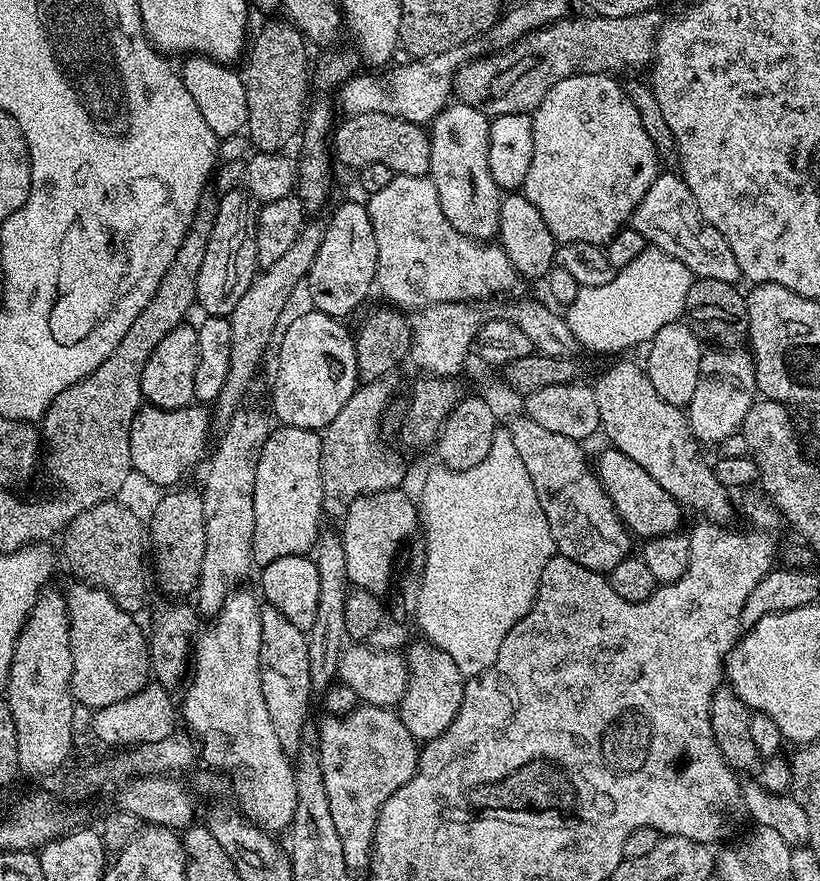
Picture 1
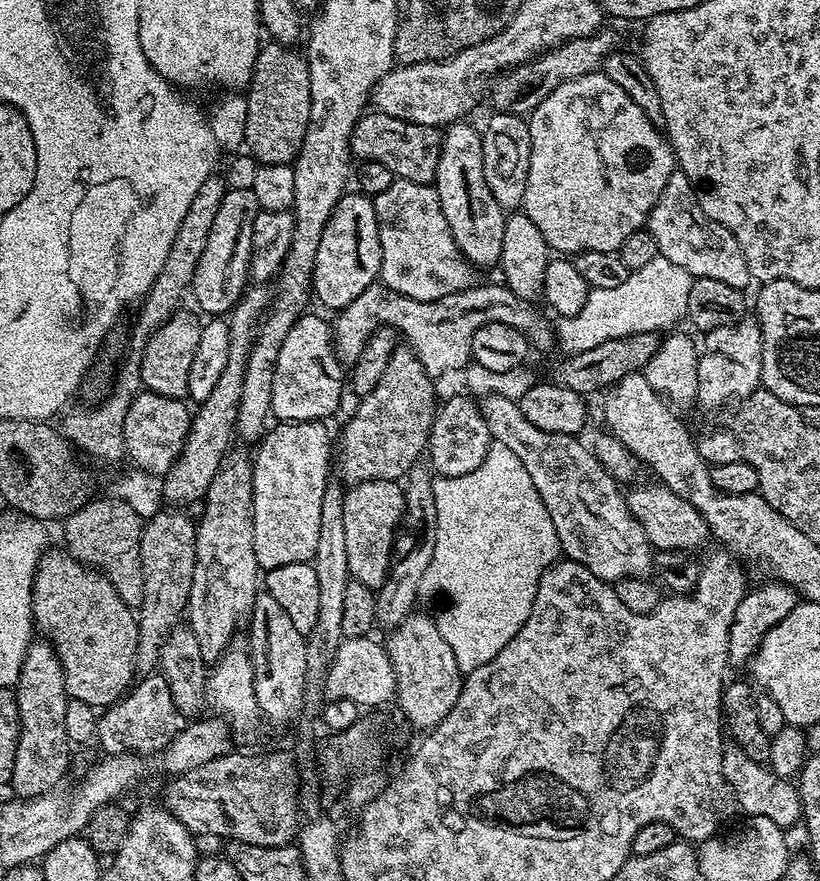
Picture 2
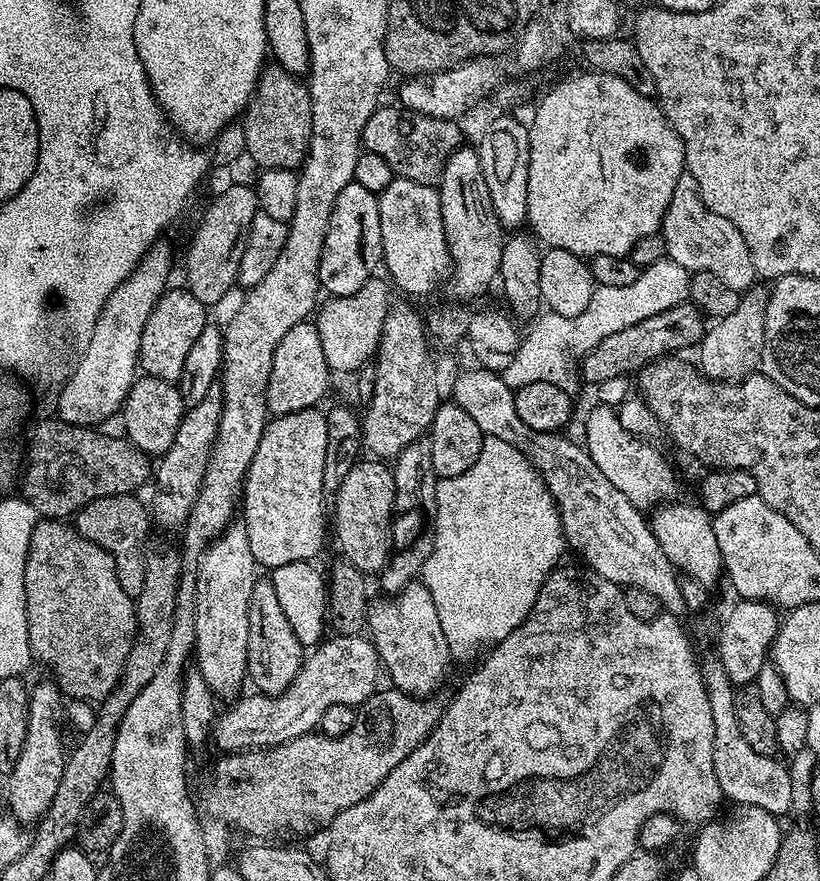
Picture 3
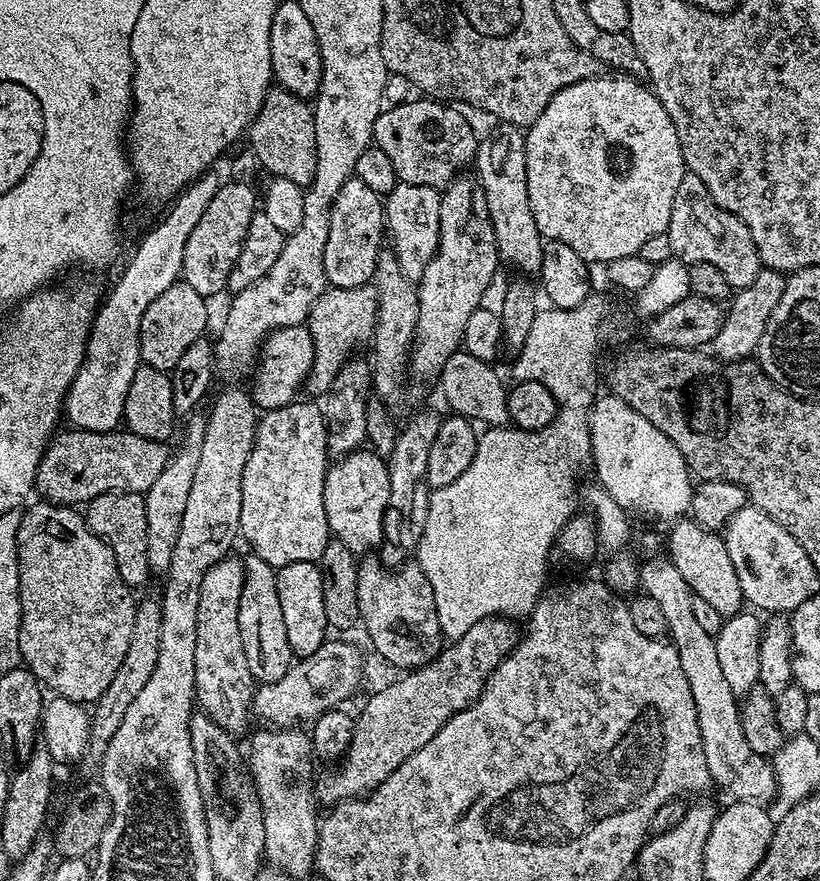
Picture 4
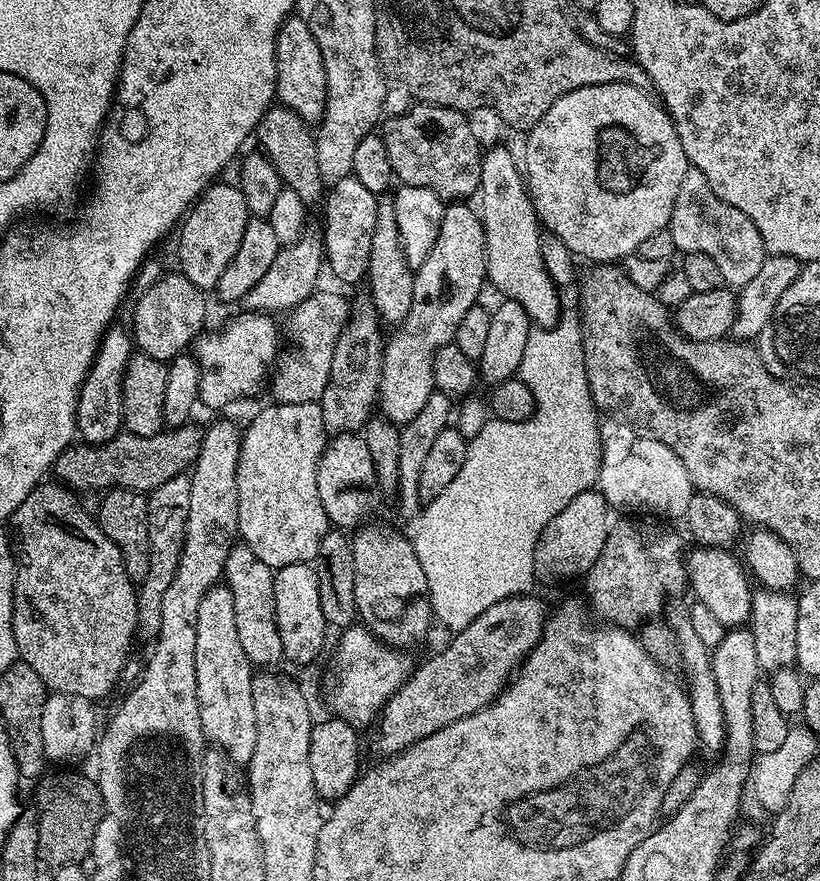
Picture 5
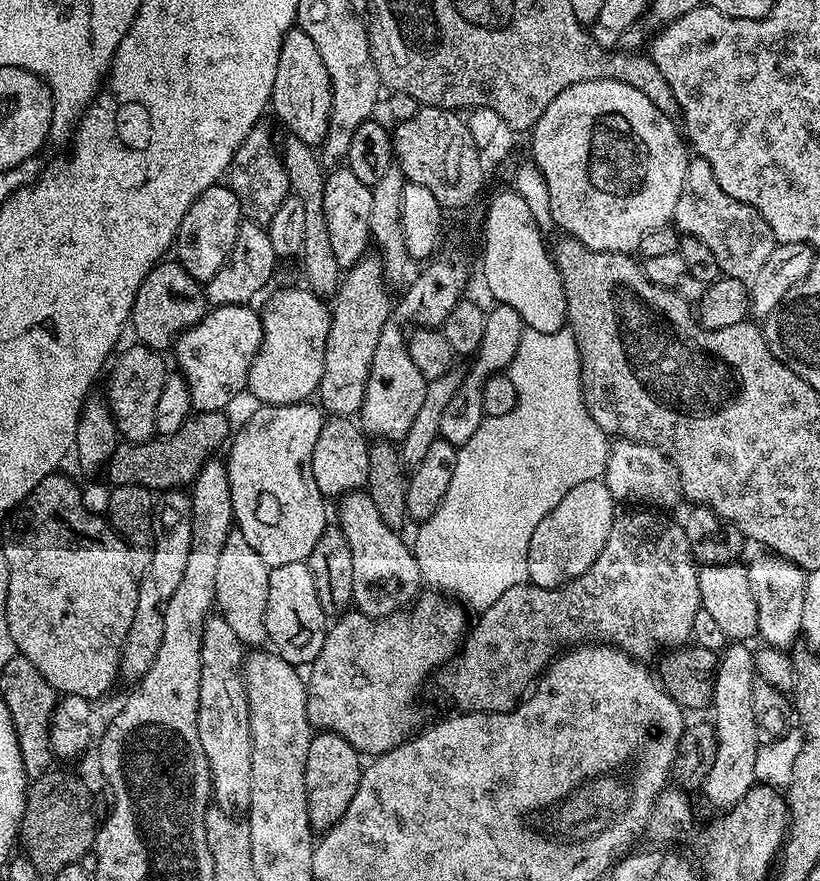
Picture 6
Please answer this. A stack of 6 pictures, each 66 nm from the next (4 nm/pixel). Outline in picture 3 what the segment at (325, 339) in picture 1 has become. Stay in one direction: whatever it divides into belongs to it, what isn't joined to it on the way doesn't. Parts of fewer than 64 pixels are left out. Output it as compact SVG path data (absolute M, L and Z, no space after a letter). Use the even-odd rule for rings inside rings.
M305 322L294 326L282 342L278 342L278 350L274 354L274 366L270 370L270 382L268 383L268 410L273 417L294 414L303 408L315 408L321 402L320 399L328 392L328 379L330 373L326 366L326 354L322 354L322 338L318 336L315 323Z

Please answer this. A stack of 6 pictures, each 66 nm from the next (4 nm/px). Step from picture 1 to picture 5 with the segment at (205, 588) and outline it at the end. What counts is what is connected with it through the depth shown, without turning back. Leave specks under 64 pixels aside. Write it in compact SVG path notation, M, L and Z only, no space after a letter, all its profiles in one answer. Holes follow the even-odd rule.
M217 586L208 591L198 602L198 638L194 638L194 678L198 690L198 714L205 737L215 747L223 750L233 765L247 766L254 754L254 742L258 742L258 726L254 722L254 690L252 677L254 665L242 650L238 639L238 625L234 622L234 594L227 586Z

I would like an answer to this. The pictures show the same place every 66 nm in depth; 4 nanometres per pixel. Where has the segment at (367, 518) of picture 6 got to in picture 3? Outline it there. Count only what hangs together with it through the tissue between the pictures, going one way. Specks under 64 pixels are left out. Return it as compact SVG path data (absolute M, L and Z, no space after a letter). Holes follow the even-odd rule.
M413 582L395 593L391 598L373 599L368 605L367 631L372 645L380 655L380 662L385 673L392 675L391 687L405 692L408 696L427 697L428 692L448 672L448 663L453 663L452 651L448 649L446 634L442 634L442 622L438 622L438 610L430 598L430 590L422 582Z

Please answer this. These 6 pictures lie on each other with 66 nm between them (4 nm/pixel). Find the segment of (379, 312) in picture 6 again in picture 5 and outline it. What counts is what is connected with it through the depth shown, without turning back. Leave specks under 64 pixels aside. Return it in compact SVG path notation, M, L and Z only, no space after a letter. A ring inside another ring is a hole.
M364 302L351 309L348 317L348 324L342 330L338 342L334 346L334 362L330 362L330 382L326 382L326 390L322 390L319 398L322 418L325 429L333 433L355 432L359 433L364 427L364 423L374 414L374 409L378 404L380 394L380 367L384 357L384 345L386 343L385 333L380 333L382 321L376 314L371 303Z

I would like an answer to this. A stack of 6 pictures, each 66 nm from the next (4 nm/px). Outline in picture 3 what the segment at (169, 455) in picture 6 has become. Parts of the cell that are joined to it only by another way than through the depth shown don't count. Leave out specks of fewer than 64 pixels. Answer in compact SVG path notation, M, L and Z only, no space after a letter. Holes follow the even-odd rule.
M59 418L46 420L36 425L29 438L26 448L26 464L22 466L20 476L20 494L24 500L34 506L37 515L45 519L67 519L75 515L80 508L88 505L96 498L131 495L137 493L152 476L151 457L138 450L125 437L110 436L100 430L78 427L68 424Z

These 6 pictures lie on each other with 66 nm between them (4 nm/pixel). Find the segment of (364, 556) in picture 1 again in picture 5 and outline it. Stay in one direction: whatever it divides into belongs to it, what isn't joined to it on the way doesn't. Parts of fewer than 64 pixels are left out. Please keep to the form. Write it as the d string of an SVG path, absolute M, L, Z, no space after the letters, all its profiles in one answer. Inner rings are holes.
M355 432L335 433L325 443L316 467L316 477L318 498L322 498L328 519L337 529L356 530L369 519L367 516L376 508L378 489L374 478L374 458L370 458L370 449L366 446L363 435Z

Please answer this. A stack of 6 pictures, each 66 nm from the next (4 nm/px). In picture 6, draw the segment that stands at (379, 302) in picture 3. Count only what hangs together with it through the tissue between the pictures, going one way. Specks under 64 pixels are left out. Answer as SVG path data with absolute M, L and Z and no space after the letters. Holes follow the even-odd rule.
M307 286L284 288L265 302L260 321L262 342L248 371L247 391L261 405L305 403L322 382L326 338L332 321L329 305Z

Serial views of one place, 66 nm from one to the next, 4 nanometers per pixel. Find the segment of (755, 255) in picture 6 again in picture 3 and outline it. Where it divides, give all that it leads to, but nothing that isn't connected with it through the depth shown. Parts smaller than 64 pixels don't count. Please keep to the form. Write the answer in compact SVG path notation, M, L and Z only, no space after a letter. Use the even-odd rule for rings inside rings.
M686 170L678 178L678 186L674 186L670 206L664 215L662 235L667 259L678 262L678 266L682 266L689 274L709 272L714 274L714 278L722 278L722 282L726 282L726 286L730 286L730 290L741 294L757 283L758 277L754 270L754 261L750 258L750 250L746 250L746 238L742 238L742 234L738 234L738 226L734 226L734 222L730 222L730 218L722 218L722 214L714 214L714 210L707 208L698 194L698 182L694 182L694 178Z

